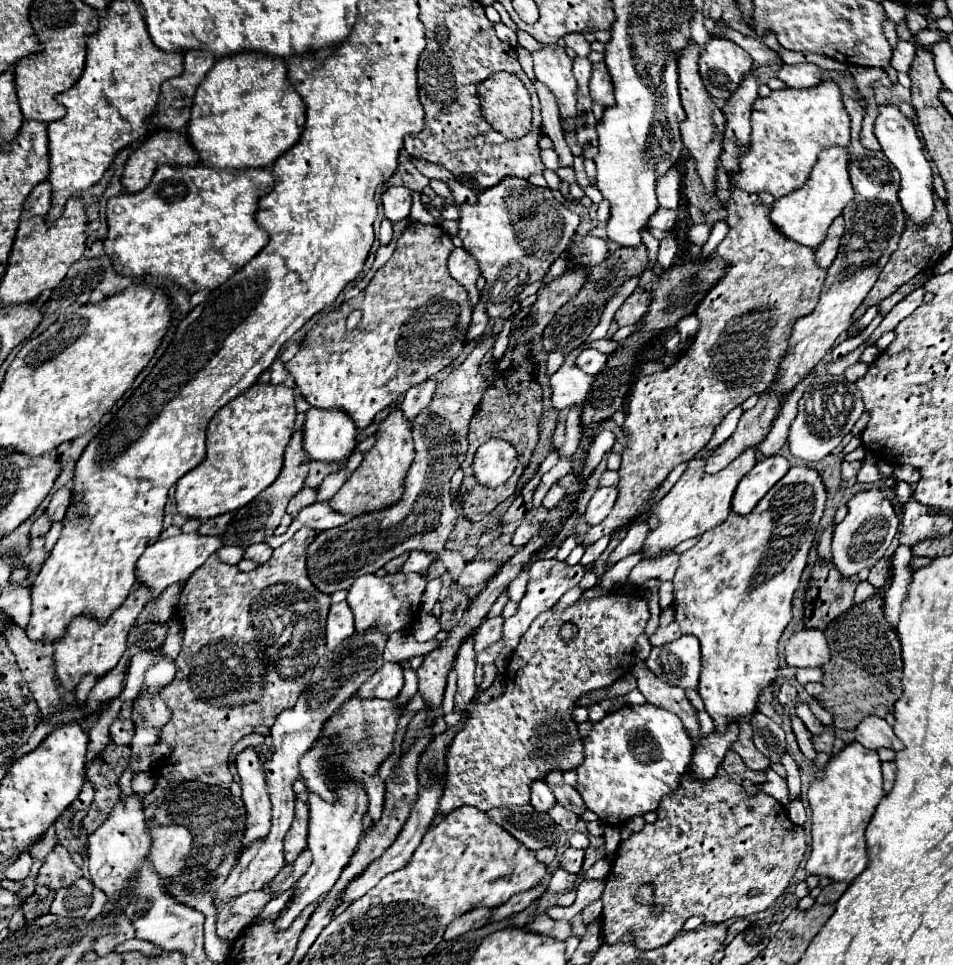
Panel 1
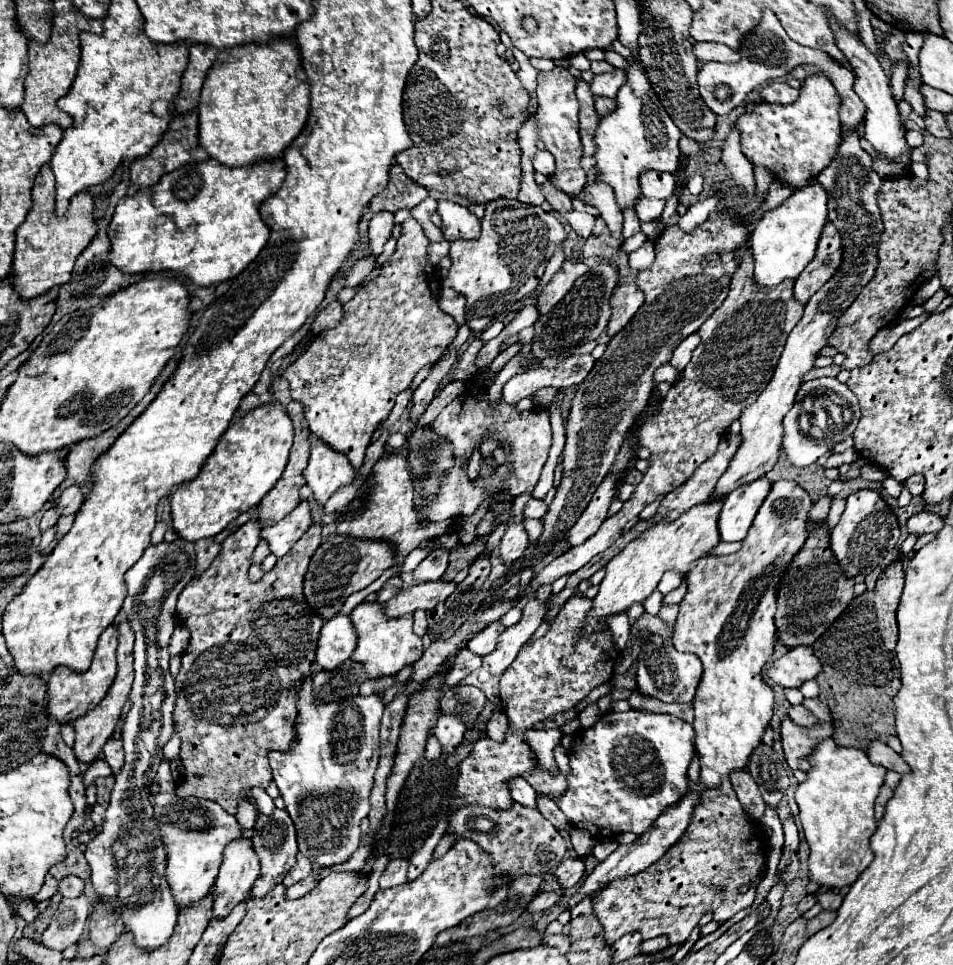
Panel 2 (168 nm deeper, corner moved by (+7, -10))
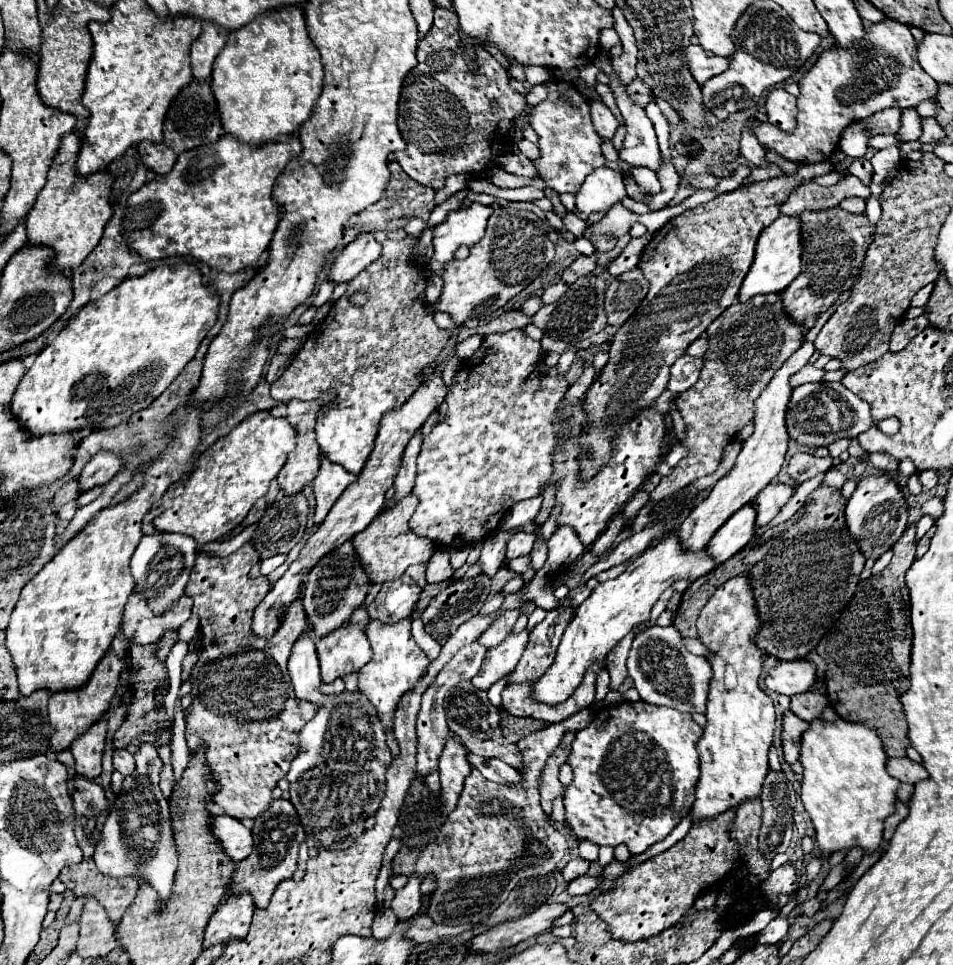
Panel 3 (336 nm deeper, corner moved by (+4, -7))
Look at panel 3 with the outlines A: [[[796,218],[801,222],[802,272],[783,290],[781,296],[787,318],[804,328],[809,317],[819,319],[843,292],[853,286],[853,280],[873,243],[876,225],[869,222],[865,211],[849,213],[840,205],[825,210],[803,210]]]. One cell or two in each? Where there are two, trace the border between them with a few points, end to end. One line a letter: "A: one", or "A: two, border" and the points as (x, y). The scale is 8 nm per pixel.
A: one

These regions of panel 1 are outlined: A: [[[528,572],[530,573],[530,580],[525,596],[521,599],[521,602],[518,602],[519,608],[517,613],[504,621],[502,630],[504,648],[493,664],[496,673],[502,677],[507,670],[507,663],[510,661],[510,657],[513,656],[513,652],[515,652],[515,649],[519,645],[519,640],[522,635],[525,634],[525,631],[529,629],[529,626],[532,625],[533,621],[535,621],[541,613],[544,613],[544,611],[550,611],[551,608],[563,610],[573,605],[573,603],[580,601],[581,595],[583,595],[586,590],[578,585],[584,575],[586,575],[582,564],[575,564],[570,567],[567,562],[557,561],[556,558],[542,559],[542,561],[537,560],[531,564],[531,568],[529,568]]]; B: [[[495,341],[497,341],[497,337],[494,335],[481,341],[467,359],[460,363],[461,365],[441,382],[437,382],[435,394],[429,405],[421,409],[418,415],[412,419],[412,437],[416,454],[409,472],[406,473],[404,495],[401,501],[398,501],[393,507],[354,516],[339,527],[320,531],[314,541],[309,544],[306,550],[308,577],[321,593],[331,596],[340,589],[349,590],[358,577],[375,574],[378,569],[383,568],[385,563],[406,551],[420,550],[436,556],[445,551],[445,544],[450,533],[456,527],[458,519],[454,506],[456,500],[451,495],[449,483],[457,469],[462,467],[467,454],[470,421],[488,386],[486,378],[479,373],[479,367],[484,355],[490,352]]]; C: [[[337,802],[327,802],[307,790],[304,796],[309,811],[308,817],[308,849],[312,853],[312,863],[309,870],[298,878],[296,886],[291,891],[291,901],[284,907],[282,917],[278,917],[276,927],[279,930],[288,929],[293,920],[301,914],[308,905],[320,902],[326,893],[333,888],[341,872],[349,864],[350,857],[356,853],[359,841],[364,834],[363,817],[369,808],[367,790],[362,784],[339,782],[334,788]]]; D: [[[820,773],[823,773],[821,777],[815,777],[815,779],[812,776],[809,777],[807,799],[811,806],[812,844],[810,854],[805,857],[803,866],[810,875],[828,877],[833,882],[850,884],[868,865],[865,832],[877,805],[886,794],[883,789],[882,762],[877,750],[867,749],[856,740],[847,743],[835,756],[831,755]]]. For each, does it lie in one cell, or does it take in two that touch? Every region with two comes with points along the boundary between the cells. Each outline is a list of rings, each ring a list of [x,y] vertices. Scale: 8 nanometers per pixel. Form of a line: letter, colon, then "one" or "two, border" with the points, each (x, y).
A: two, border (577, 585), (575, 584), (552, 608)
B: one
C: one
D: one

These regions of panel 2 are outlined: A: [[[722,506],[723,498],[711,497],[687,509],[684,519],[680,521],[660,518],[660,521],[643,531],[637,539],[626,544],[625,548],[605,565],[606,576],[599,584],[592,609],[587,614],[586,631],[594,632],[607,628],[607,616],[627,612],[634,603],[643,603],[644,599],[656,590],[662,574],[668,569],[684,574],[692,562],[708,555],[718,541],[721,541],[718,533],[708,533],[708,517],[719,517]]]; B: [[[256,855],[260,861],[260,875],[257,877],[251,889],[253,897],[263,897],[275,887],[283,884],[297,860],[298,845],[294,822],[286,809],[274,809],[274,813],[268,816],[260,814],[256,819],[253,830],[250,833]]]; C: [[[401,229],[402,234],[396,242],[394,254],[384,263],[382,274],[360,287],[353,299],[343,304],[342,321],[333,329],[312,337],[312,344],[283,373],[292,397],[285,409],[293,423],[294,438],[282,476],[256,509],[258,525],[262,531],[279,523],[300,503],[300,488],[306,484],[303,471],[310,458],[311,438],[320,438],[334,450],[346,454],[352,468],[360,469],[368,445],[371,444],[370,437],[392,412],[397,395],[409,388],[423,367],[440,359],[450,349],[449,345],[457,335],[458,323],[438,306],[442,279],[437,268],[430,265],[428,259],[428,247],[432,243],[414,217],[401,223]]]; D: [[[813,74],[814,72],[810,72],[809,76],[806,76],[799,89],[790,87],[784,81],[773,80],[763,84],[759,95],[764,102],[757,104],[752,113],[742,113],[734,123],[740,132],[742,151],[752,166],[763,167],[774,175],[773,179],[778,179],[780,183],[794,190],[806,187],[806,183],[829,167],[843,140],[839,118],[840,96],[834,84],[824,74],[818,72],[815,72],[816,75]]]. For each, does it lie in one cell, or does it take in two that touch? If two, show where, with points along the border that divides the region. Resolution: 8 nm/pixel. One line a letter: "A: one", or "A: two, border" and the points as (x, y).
A: one
B: one
C: two, border (292, 400), (296, 400), (302, 406), (302, 413), (312, 436)
D: two, border (800, 88), (798, 98), (791, 103), (764, 102)

